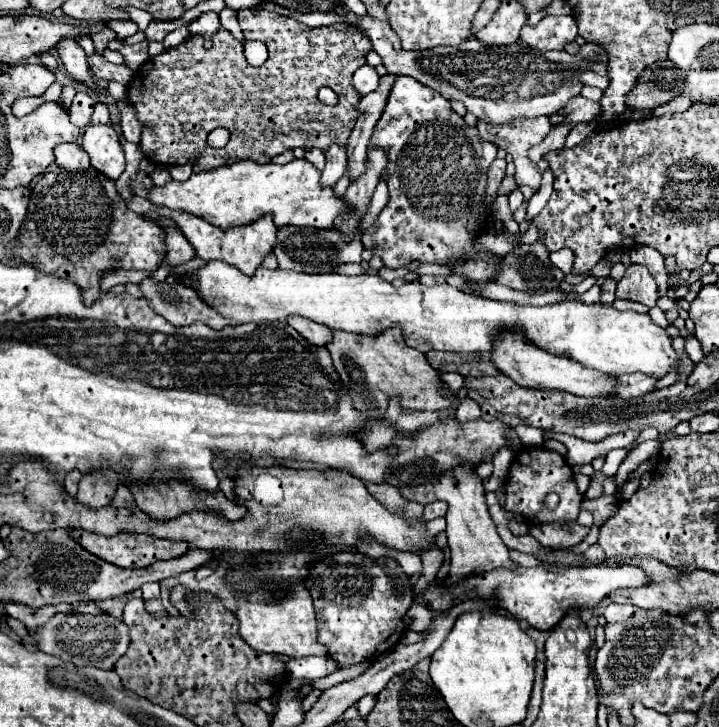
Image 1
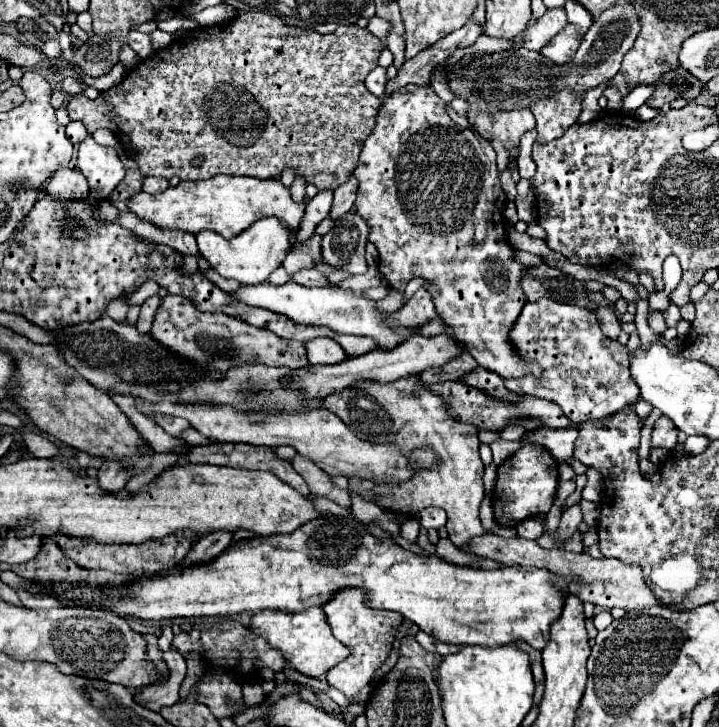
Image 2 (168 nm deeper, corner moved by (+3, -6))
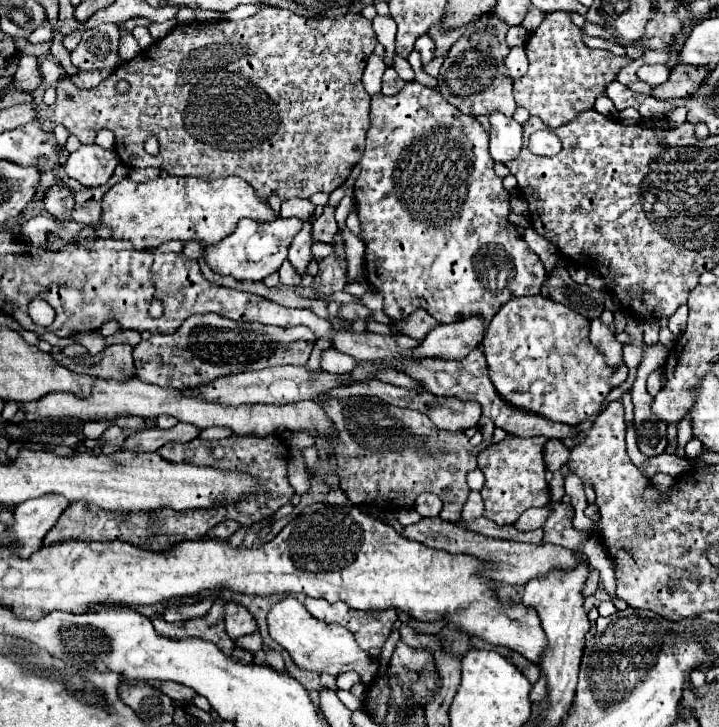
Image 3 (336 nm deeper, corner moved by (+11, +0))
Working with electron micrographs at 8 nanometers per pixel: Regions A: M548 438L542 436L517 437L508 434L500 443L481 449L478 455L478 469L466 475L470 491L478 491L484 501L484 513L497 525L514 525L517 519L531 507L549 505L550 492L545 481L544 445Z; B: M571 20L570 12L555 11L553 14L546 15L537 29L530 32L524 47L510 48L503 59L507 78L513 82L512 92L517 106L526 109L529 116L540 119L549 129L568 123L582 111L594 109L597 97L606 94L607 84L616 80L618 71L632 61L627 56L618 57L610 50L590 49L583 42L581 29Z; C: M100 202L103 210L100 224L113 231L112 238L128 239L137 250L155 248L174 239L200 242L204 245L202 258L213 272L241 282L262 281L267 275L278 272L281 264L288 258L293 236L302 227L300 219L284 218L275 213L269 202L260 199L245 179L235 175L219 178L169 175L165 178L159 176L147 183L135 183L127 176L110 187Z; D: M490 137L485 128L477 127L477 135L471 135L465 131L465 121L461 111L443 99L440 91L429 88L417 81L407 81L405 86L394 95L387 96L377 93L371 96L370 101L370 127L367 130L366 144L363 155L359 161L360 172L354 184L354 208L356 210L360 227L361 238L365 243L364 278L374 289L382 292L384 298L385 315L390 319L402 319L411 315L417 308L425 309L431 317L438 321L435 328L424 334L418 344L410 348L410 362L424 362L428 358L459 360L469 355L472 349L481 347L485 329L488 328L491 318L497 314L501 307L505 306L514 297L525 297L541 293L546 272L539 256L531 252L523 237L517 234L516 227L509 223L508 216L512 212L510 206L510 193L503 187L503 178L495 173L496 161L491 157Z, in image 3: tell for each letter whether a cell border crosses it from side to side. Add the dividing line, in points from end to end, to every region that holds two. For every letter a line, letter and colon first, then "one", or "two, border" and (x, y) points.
A: two, border (478, 467), (484, 476), (480, 492)
B: two, border (524, 47), (528, 63), (527, 69), (522, 76), (513, 82)
C: two, border (280, 216), (266, 221), (241, 218), (228, 235), (218, 242), (204, 245)
D: two, border (438, 324), (477, 316), (481, 319), (484, 329)

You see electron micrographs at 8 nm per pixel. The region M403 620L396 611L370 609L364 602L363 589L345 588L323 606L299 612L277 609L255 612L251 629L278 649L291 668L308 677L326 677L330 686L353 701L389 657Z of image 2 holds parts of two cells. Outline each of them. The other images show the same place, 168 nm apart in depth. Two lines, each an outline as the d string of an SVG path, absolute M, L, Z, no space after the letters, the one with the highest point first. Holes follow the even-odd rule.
M358 588L338 590L322 608L333 636L350 650L349 657L332 667L325 677L330 686L342 691L347 699L353 701L370 684L375 672L389 657L404 618L396 611L370 609L364 602L364 590Z
M313 606L299 612L277 609L255 612L251 618L252 631L267 640L268 645L283 654L287 665L308 677L325 677L332 667L349 657L350 650L335 639L322 606Z

